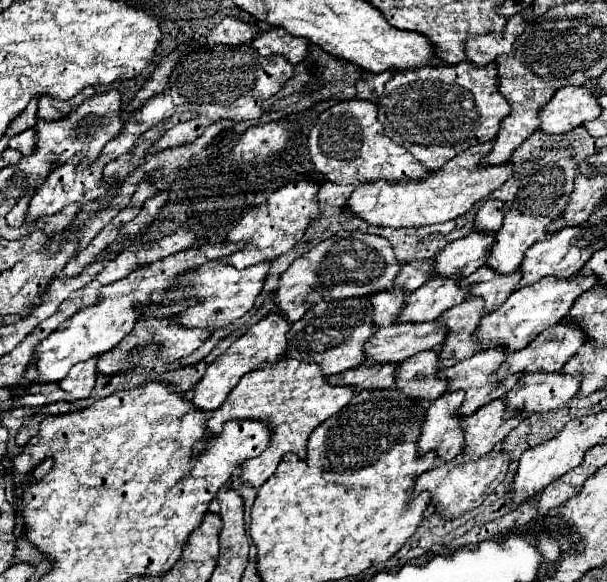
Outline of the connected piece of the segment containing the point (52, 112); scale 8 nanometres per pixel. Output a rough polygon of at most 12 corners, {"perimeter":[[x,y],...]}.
{"perimeter":[[95,87],[77,93],[69,101],[41,95],[39,117],[59,119],[91,97]]}

